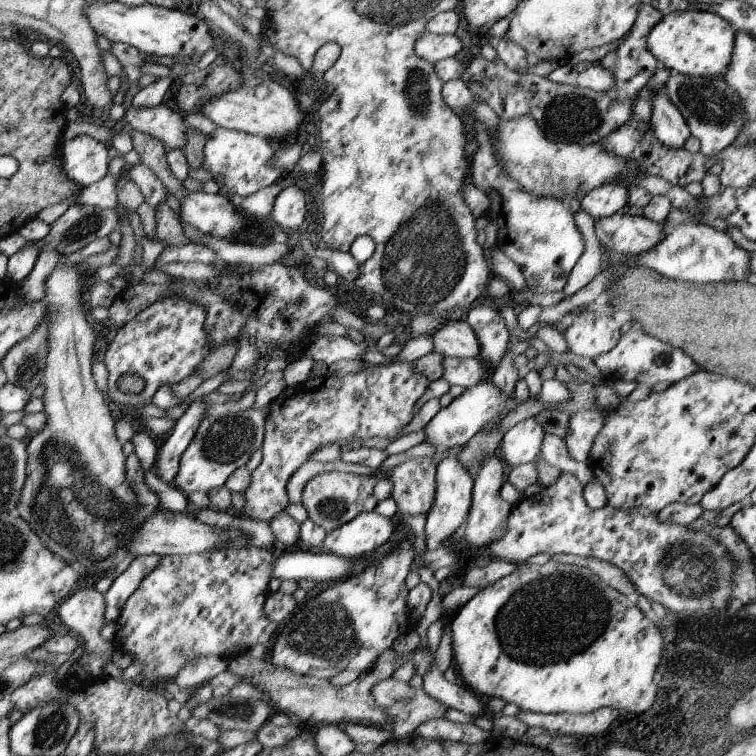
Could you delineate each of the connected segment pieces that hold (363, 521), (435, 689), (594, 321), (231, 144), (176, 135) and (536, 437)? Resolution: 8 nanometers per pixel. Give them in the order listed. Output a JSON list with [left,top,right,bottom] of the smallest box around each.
[[321,512,393,560],[423,620,481,718],[563,314,619,358],[203,128,285,198],[123,102,187,152],[499,420,545,466]]

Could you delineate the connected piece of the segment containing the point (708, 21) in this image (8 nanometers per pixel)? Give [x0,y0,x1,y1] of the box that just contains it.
[647,10,735,78]

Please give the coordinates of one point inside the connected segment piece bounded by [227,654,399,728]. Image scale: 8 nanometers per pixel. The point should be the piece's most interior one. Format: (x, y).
(308, 700)

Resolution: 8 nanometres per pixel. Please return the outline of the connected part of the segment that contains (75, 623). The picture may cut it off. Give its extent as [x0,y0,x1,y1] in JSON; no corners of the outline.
[57,588,113,680]

